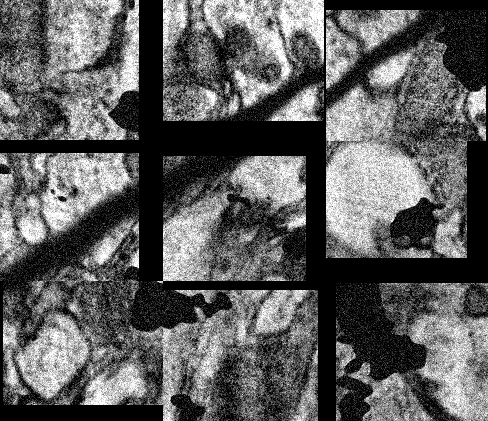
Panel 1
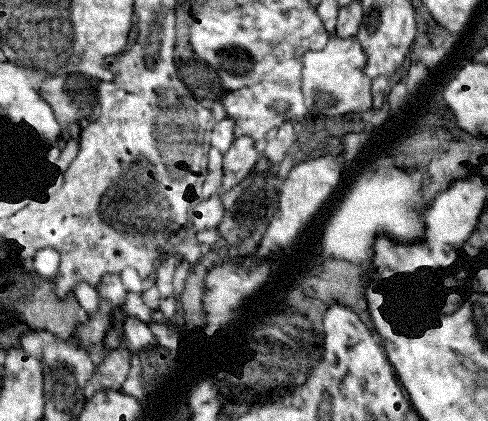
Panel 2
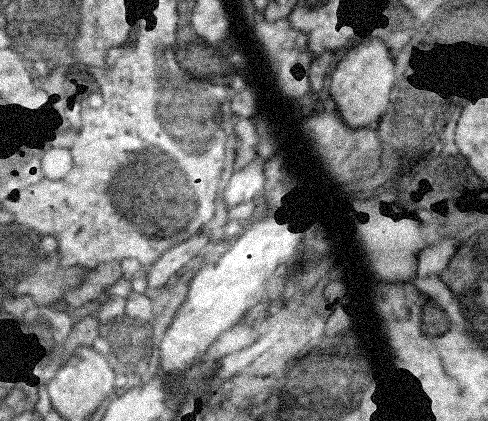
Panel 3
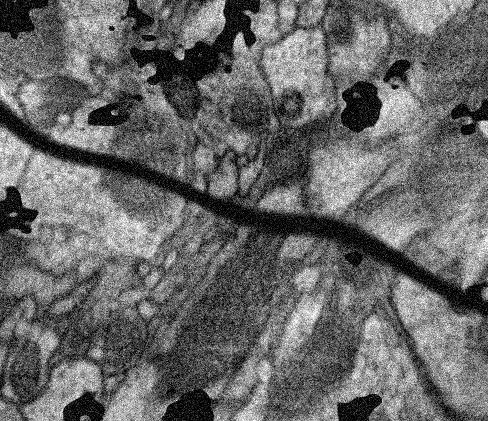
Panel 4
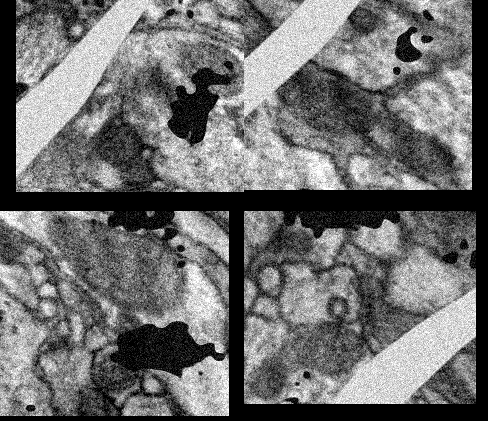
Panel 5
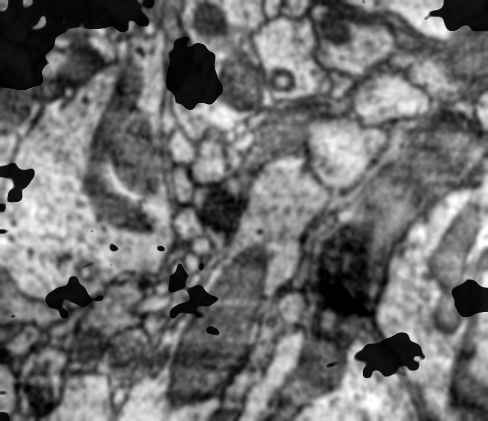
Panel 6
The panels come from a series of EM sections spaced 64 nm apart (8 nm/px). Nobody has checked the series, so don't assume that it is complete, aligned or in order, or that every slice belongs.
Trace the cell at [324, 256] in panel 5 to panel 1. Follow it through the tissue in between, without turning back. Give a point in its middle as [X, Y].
[385, 25]

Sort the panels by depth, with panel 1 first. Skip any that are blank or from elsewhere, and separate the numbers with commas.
1, 3, 2, 4, 6, 5

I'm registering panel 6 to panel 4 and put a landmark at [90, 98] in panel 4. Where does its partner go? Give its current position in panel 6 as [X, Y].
[98, 71]

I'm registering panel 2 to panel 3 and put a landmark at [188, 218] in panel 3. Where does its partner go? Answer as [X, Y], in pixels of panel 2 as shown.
[169, 228]

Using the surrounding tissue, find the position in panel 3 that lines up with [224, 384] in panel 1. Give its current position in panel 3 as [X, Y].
[292, 376]

